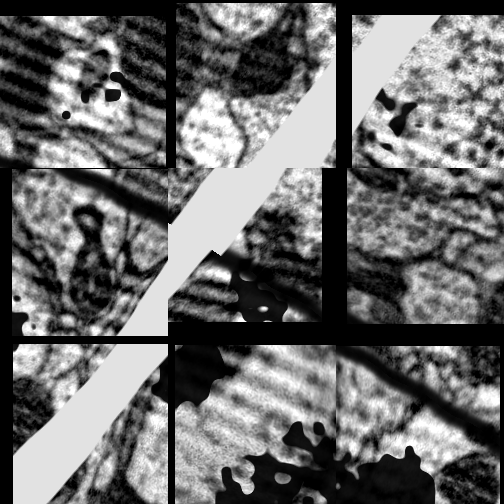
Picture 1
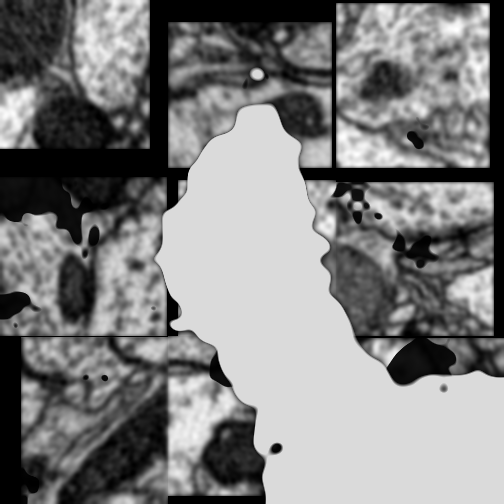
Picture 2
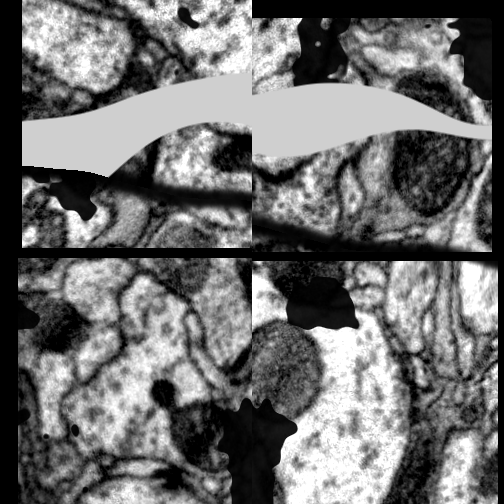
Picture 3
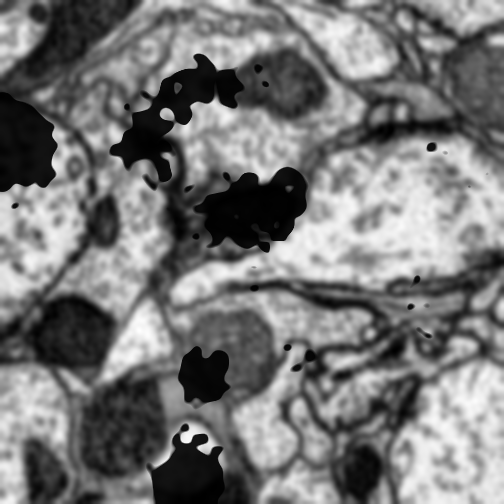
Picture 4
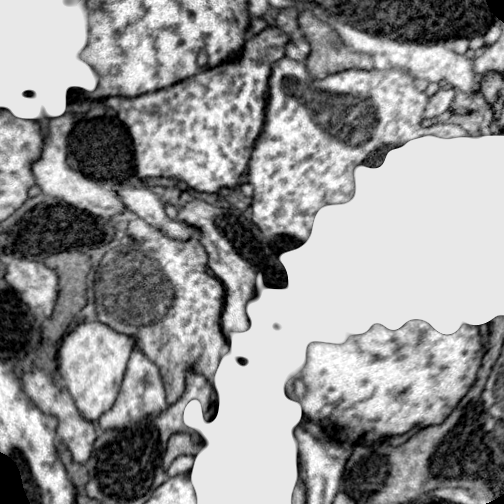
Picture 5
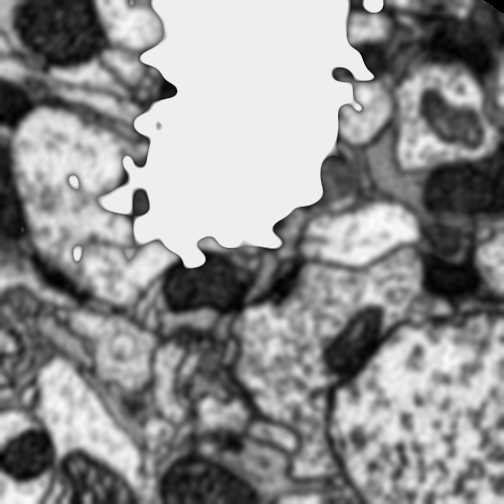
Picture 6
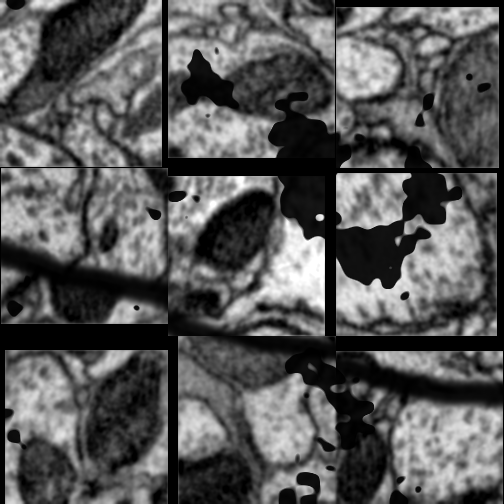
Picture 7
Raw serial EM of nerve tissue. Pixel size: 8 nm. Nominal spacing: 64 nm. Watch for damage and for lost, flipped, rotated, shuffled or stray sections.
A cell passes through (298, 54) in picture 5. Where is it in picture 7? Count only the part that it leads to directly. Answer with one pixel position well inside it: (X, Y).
(105, 119)

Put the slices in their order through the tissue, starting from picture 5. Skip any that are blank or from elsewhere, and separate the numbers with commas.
5, 7, 4, 2, 1, 6, 3

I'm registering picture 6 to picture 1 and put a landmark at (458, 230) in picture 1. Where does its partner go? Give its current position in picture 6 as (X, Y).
(300, 439)

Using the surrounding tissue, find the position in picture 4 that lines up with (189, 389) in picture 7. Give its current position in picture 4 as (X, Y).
(190, 415)

